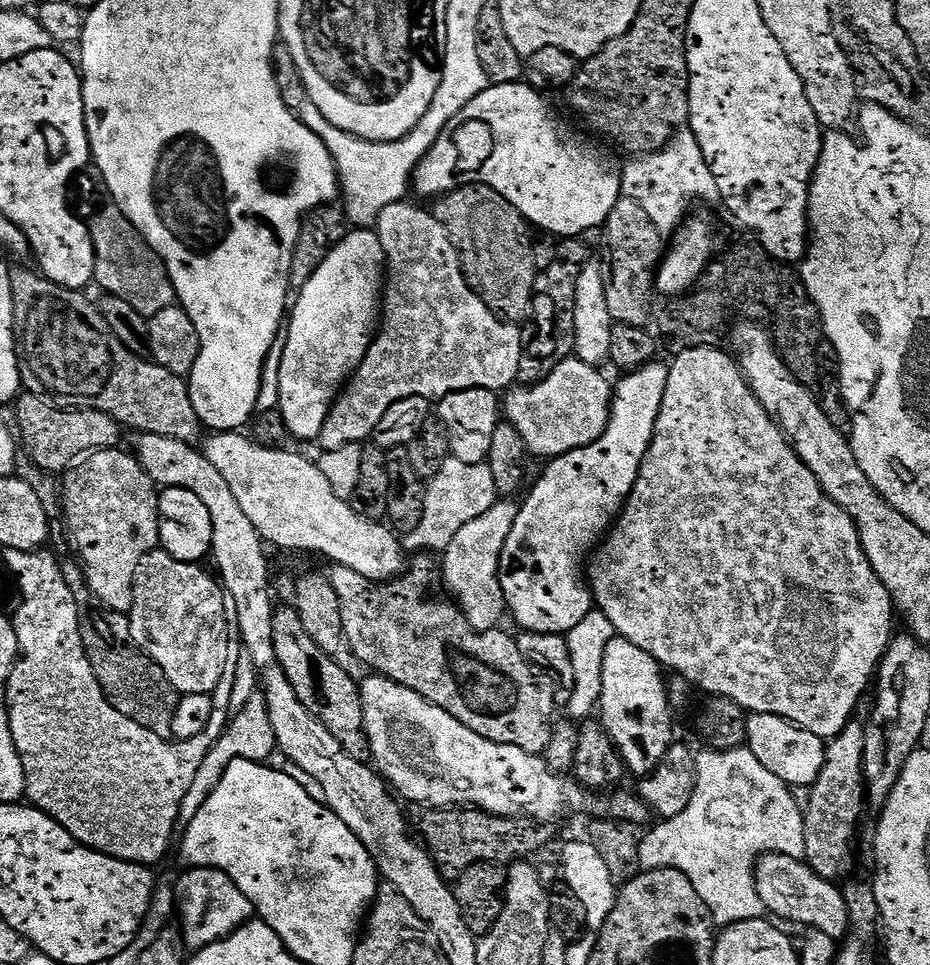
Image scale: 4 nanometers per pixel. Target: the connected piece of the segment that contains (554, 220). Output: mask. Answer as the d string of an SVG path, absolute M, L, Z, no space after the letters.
M523 82L494 84L485 88L484 92L475 96L457 116L450 118L450 122L442 130L442 134L438 134L434 146L430 146L430 150L424 155L420 165L416 167L411 182L414 192L417 192L420 196L439 198L454 191L455 188L461 188L464 184L485 184L493 188L498 194L502 194L502 198L506 198L506 202L510 202L510 206L514 206L524 215L529 225L536 227L537 224L541 233L551 234L557 238L576 238L584 234L580 232L588 232L591 228L599 229L603 225L604 219L610 214L610 210L614 210L616 203L622 199L620 172L616 170L612 172L612 164L608 161L607 154L598 145L592 144L589 148L580 149L580 144L572 137L571 130L563 128L558 117L548 117L548 108L544 105L544 100L545 97L541 93Z

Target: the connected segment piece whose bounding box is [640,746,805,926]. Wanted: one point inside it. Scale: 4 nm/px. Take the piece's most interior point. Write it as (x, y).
(738, 812)

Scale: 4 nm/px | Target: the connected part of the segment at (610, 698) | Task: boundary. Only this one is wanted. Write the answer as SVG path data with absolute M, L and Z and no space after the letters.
M615 635L610 646L606 646L606 658L602 658L602 694L598 716L631 775L633 772L636 778L647 776L666 754L674 740L672 713L674 708L669 704L668 685L660 663L645 648Z

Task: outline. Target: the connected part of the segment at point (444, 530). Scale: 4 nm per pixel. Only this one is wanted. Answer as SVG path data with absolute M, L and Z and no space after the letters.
M449 458L438 470L438 474L431 477L426 484L426 510L422 514L422 522L414 526L412 532L405 532L402 543L412 554L440 554L448 547L449 542L466 526L466 522L474 522L481 514L486 514L490 506L494 506L498 499L494 480L487 463L471 464L455 458Z

